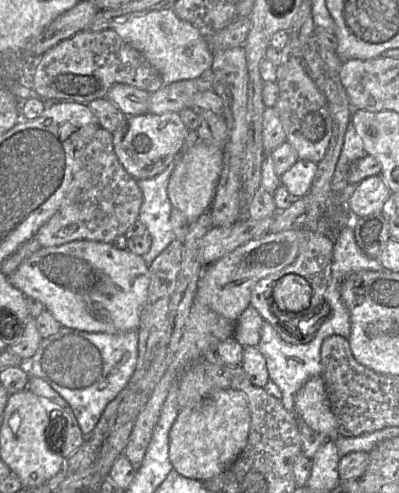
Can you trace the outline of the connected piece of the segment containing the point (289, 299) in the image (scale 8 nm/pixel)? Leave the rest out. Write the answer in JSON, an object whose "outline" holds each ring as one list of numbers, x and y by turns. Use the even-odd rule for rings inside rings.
{"outline":[[287,274,279,279,273,289,273,299,284,313,301,313,311,304,312,288,308,281,298,274]]}

